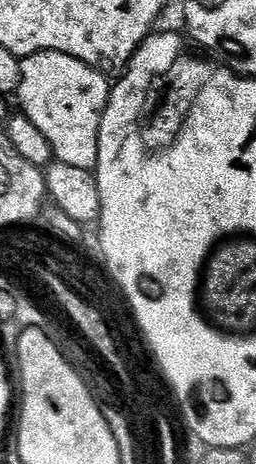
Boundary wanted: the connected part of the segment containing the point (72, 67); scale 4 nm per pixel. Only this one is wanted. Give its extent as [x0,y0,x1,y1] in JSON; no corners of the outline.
[16,50,112,171]

